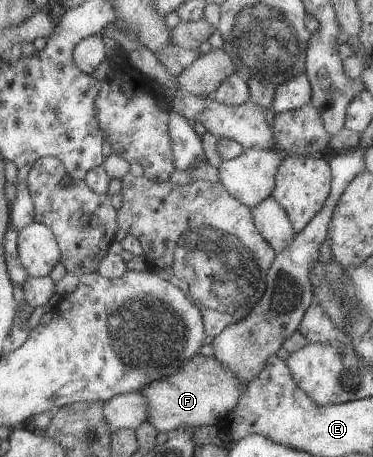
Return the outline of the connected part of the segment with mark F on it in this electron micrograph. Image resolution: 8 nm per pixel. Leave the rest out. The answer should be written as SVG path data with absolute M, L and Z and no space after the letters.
M194 355L186 359L174 373L168 374L156 383L150 383L139 393L148 399L148 417L146 421L156 432L172 432L182 427L195 429L201 426L217 425L223 417L236 407L246 385L234 377L218 359L213 356Z

